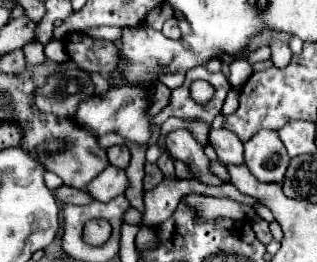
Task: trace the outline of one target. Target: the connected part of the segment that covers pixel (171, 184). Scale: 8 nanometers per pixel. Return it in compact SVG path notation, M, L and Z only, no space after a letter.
M164 178L154 190L146 192L144 194L144 204L146 204L146 212L142 216L142 222L140 226L148 226L148 228L156 228L160 226L160 222L168 220L180 198L184 194L190 194L190 192L200 192L200 194L206 194L206 196L218 196L218 198L232 198L232 200L238 200L242 204L248 204L252 206L256 200L254 198L248 198L244 194L240 194L232 184L220 188L220 190L214 190L214 188L208 188L206 184L198 182L198 180L172 180L172 178Z

